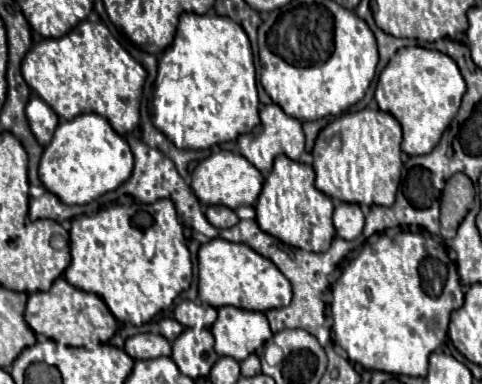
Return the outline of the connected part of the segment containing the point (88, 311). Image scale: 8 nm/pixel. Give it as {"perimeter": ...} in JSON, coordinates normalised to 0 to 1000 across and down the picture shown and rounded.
{"perimeter":[[[120,724],[100,760],[62,766],[50,828],[75,870],[87,870],[112,891],[129,891],[137,901],[174,901],[174,906],[224,891],[245,854],[241,828],[232,823],[232,813],[224,807],[224,797],[207,771],[162,755],[133,724]]]}

